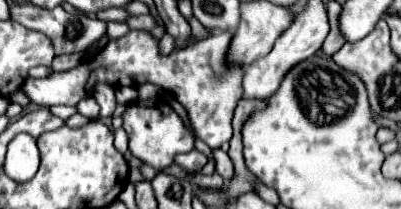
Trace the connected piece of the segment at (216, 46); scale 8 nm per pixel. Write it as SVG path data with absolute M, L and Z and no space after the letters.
M131 29L125 37L107 43L105 49L95 53L95 57L85 59L71 71L53 73L43 79L27 77L23 83L23 93L29 97L31 103L53 107L77 105L81 99L93 95L93 85L99 81L107 81L113 87L139 87L143 83L153 83L171 93L185 107L195 137L207 143L211 149L217 149L231 139L233 111L241 99L243 65L229 63L227 59L231 37L231 31L211 33L207 39L193 41L193 45L177 49L169 55L161 55L159 41L149 31Z

